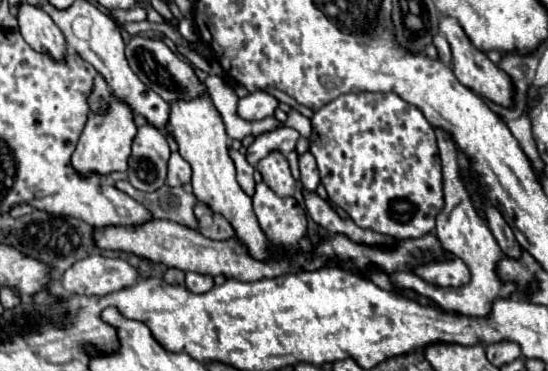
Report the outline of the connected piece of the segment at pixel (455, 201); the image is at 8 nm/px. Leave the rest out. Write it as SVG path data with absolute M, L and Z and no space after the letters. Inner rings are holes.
M436 127L436 137L438 137L438 149L440 149L440 159L442 159L442 175L444 175L444 209L438 213L436 217L436 237L444 243L444 247L450 253L456 253L458 257L464 259L464 263L468 265L472 279L468 285L462 285L458 289L438 289L438 287L428 287L428 283L418 277L416 273L394 273L390 277L392 285L396 289L410 289L430 301L434 301L438 307L454 311L454 313L462 313L462 315L470 315L470 317L484 317L490 311L490 305L496 297L508 297L516 291L514 283L504 283L498 281L494 269L496 263L504 257L502 249L498 247L494 235L490 233L486 221L478 215L476 207L472 205L472 197L466 189L466 183L462 179L460 173L460 165L458 165L458 155L460 151L456 149L452 137L444 131Z

